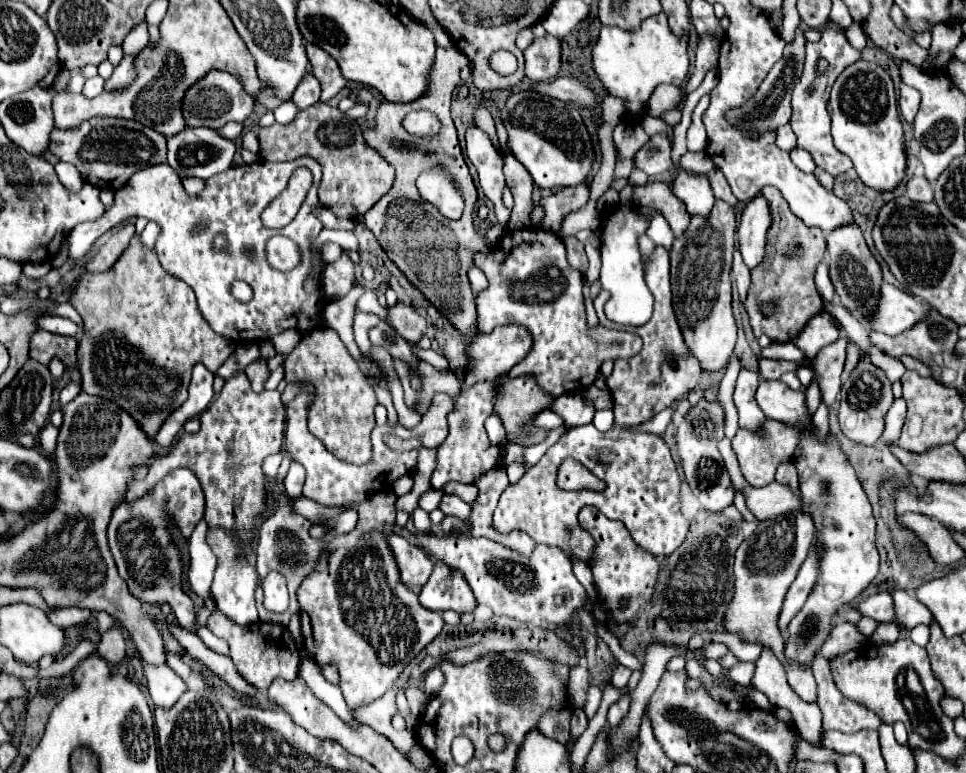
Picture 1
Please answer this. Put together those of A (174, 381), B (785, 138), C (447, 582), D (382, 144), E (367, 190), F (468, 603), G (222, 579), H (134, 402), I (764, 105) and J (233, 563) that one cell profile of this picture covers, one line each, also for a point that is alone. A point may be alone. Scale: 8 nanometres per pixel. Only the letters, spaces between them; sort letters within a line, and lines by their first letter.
A H
B
C F
D
E
G J
I

